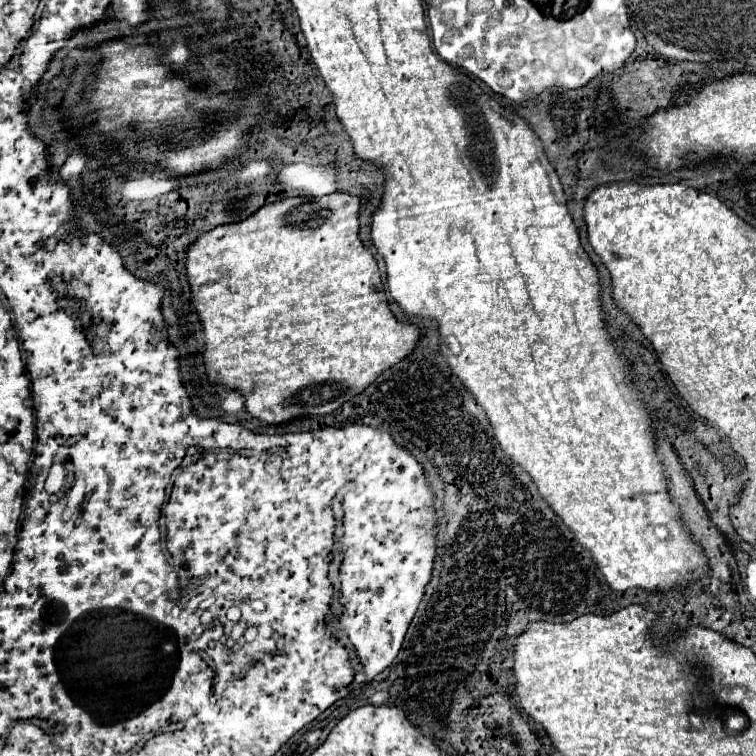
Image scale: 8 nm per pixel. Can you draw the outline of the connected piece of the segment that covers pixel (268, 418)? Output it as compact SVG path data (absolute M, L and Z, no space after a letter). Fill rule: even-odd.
M332 193L332 195L324 195L324 197L316 197L316 199L306 199L306 197L286 197L286 199L280 199L280 201L276 201L276 203L264 205L258 213L254 213L252 217L248 217L248 219L240 221L240 223L220 225L220 227L212 229L212 231L200 235L200 237L196 239L196 243L188 249L188 253L186 253L186 271L188 271L190 285L192 285L194 307L196 307L196 311L198 311L198 317L200 317L202 325L204 325L204 331L206 331L204 363L206 363L208 377L210 377L210 381L214 381L214 383L218 383L218 385L226 385L226 387L230 387L230 389L240 391L240 393L246 397L246 409L248 409L248 413L250 413L252 417L262 419L262 421L266 421L266 423L280 423L280 421L288 421L288 419L298 417L298 415L326 415L326 413L332 413L332 411L336 411L338 407L342 407L346 401L350 401L354 395L364 393L364 389L370 387L382 371L386 371L388 367L394 367L400 359L406 359L406 357L414 351L416 343L420 343L420 339L422 339L422 329L420 329L418 325L400 323L400 321L394 317L394 313L390 311L390 307L388 307L388 299L386 299L386 293L384 293L384 287L382 287L382 277L380 277L376 259L374 259L374 255L362 245L362 241L360 241L360 237L358 237L358 231L360 231L360 221L358 221L358 217L360 217L360 197L356 197L356 195L352 195L352 193Z

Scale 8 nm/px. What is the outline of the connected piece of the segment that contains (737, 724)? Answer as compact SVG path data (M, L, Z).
M732 713L732 715L726 715L724 723L730 731L742 731L746 725L746 717L742 713Z

